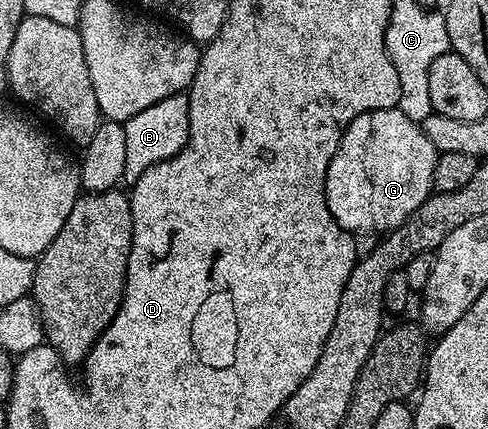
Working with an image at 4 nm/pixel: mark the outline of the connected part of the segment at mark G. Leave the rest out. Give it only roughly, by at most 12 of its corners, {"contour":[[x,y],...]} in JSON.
{"contour":[[397,107],[355,117],[325,200],[350,233],[402,227],[438,154]]}

